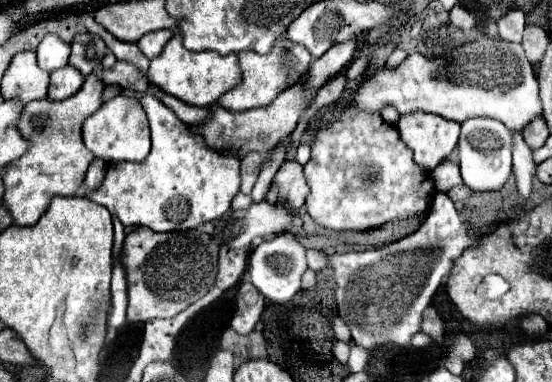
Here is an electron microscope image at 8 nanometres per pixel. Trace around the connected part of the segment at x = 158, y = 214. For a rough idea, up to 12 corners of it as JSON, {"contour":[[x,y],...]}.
{"contour":[[154,95],[152,151],[110,163],[84,197],[124,227],[220,219],[240,161],[206,147]]}

